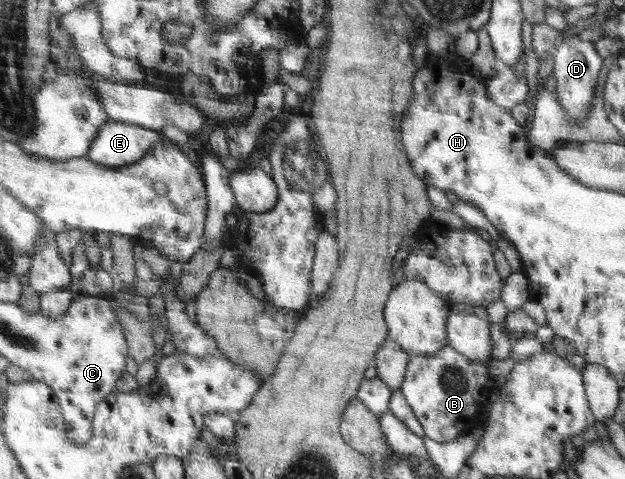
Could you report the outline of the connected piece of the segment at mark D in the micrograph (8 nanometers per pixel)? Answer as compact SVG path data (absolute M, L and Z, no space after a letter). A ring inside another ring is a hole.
M577 35L565 37L559 40L560 45L553 51L554 58L554 79L556 79L555 96L558 98L560 106L564 106L568 119L574 125L584 123L587 109L594 97L598 72L602 67L602 57L597 52L596 43L584 41Z

